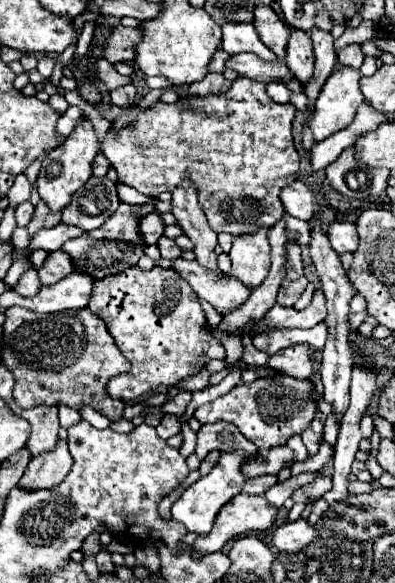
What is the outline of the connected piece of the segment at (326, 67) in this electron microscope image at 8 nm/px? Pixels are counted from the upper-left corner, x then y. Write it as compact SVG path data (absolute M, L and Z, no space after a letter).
M314 27L314 31L310 31L310 37L312 37L312 43L314 43L314 55L316 55L316 69L314 69L314 77L306 83L306 95L308 95L308 101L310 101L310 107L306 111L306 117L312 115L312 105L320 93L320 89L326 79L330 77L330 73L334 71L334 65L336 65L336 53L334 53L334 39L330 33Z

